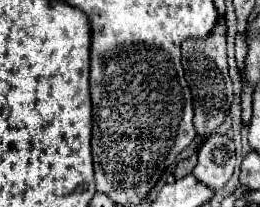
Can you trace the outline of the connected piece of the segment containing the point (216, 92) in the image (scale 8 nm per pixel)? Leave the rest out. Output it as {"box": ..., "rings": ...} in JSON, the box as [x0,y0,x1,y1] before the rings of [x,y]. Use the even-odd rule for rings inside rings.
{"box":[173,18,233,178],"rings":[[[219,18],[217,20],[217,26],[213,28],[213,32],[203,38],[203,40],[185,40],[183,46],[181,46],[181,52],[183,52],[183,68],[185,68],[185,78],[187,78],[187,84],[191,88],[191,94],[193,94],[193,110],[195,110],[195,118],[193,118],[193,124],[195,124],[195,130],[197,130],[197,148],[195,152],[181,160],[177,166],[175,166],[175,172],[173,176],[175,178],[183,178],[185,174],[191,174],[193,166],[197,164],[197,150],[199,150],[199,144],[203,142],[203,138],[209,138],[209,134],[215,134],[219,132],[219,126],[223,124],[229,108],[231,108],[231,102],[233,102],[233,90],[231,90],[231,78],[229,78],[229,72],[227,72],[227,50],[225,50],[225,20]]]}

